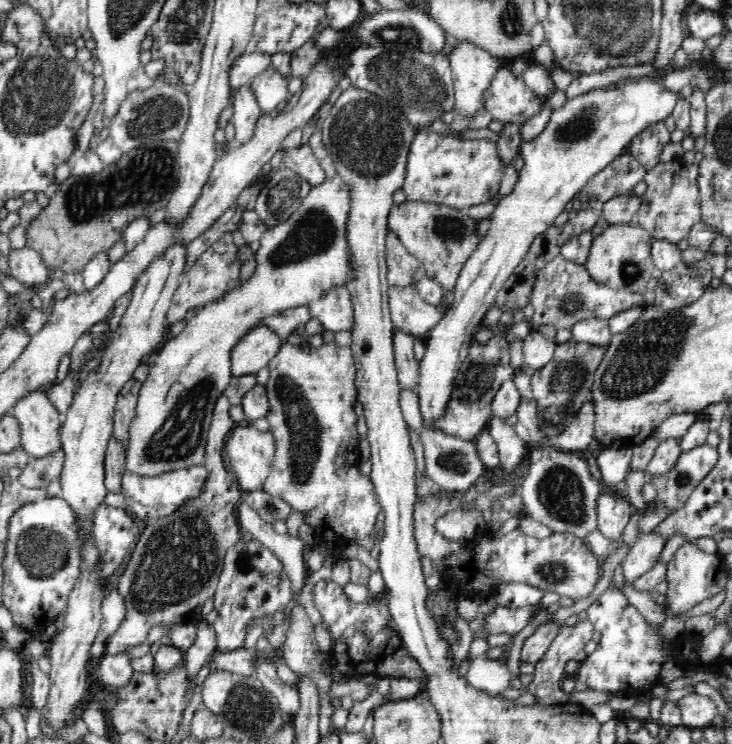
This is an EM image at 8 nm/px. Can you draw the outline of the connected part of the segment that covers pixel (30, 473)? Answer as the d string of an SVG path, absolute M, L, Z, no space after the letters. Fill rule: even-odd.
M62 448L46 458L30 458L27 466L19 475L21 487L28 489L40 489L48 487L48 484L61 476L64 464L64 451Z

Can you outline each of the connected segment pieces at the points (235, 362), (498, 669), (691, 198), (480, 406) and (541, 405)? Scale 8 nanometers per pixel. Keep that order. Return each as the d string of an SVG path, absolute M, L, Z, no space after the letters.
M260 324L248 330L231 350L230 364L233 376L256 375L268 366L271 358L278 354L284 340L272 329Z
M484 654L471 660L465 677L474 689L492 696L498 696L500 691L510 687L510 680L512 680L506 664Z
M681 159L658 162L654 168L646 169L644 182L647 188L641 196L641 205L635 223L648 230L654 239L664 239L677 244L687 238L690 228L701 221L700 193L698 188L698 165Z
M494 334L486 344L478 343L475 337L471 340L466 360L455 376L450 399L443 408L443 414L431 422L434 430L469 441L478 436L494 415L491 404L498 388L506 380L512 379L516 373L510 365L508 348L510 348L510 342L500 334Z
M569 340L564 343L564 350L560 346L560 350L556 350L556 356L531 376L531 389L538 411L536 424L543 438L554 441L567 426L572 424L580 406L590 398L594 373L602 362L604 352L606 347Z

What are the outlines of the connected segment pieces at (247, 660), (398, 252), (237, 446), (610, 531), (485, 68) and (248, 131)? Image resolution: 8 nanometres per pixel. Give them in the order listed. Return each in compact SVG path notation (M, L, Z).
M254 648L234 649L231 651L214 650L212 652L214 658L210 672L215 670L228 670L244 676L256 675L254 658L258 658L258 655L254 651Z
M391 230L386 234L387 284L389 287L411 287L421 265Z
M236 426L225 442L228 469L235 474L243 493L263 489L274 455L272 433L262 432L254 426Z
M602 494L597 499L597 529L611 541L623 538L624 529L633 514L633 506L622 498Z
M466 40L447 53L452 64L455 114L472 119L484 108L482 96L501 66L499 59Z
M250 84L232 91L231 105L233 106L233 122L237 145L246 145L254 136L259 116L263 114L256 102L255 96L250 91Z

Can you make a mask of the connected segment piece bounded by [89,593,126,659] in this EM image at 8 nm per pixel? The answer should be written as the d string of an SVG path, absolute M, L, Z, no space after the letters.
M117 593L108 594L102 601L101 628L97 638L92 643L89 656L100 659L105 654L106 642L108 638L122 625L126 617L126 607L123 596Z

